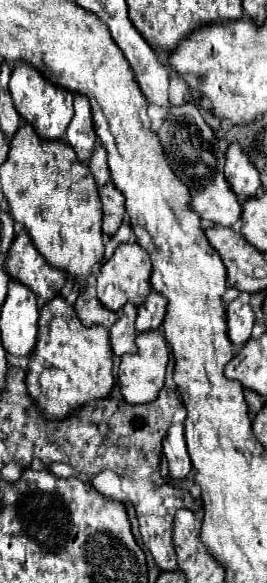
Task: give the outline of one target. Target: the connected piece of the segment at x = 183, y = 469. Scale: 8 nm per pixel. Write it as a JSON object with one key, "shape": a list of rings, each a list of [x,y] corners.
{"shape":[[[171,424],[169,426],[167,436],[163,440],[163,454],[167,456],[171,476],[177,480],[187,478],[187,474],[191,472],[191,458],[187,454],[183,424]]]}

